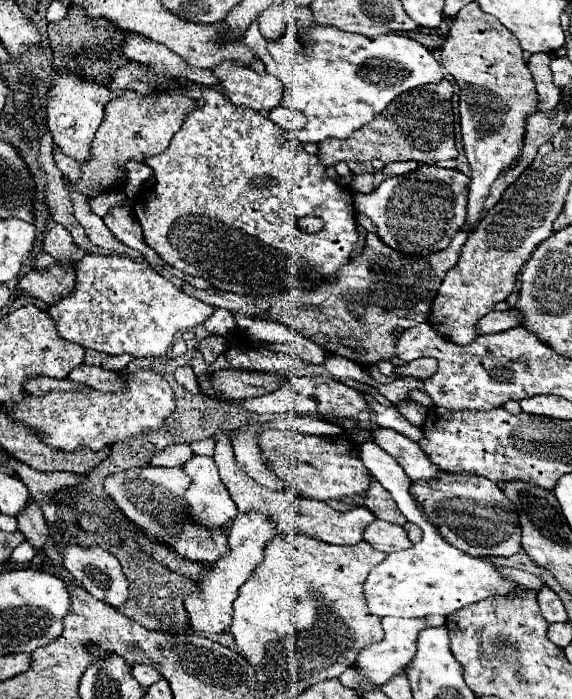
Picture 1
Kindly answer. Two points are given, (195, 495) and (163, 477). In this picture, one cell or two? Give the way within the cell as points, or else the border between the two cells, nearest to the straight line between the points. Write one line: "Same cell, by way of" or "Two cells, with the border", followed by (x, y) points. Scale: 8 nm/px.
Two cells, with the border (181, 466), (189, 476), (189, 486), (184, 492), (183, 501), (188, 509), (190, 520), (194, 524), (207, 528), (209, 531), (226, 532)

